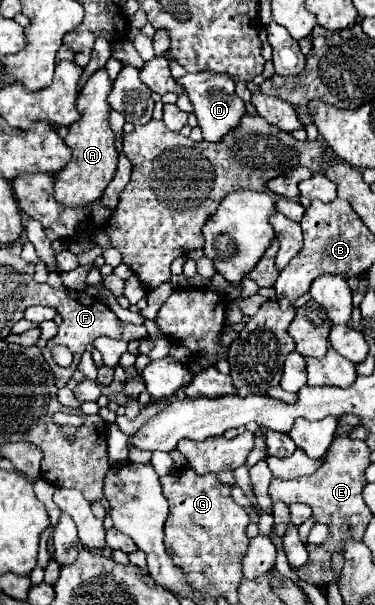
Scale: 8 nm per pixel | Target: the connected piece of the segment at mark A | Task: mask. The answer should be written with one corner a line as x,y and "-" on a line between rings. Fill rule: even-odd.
98,70
84,86
76,100
76,108
80,112
80,120
74,122
68,128
66,144
72,150
72,160
64,170
56,174
54,182
54,200
62,202
62,206
72,206
72,208
84,208
86,204
92,204
94,200
100,200
108,182
116,174
116,162
118,162
118,152
114,148
114,134
108,128
108,94
112,90
112,82
106,74
106,70

